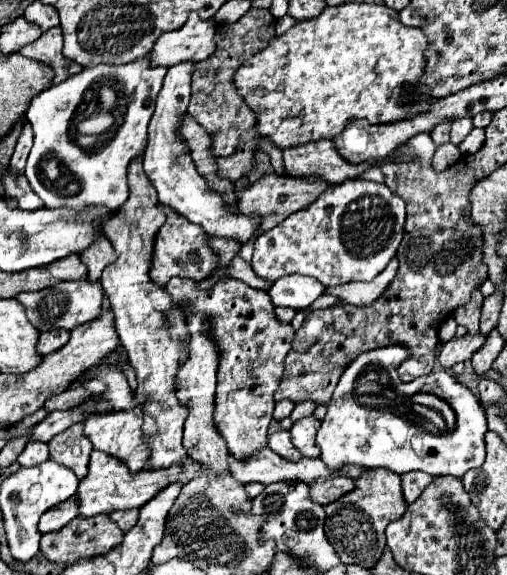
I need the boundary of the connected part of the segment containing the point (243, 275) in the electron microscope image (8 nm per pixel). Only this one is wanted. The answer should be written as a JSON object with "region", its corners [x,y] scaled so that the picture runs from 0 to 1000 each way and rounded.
{"region":[[[471,442],[448,463],[448,477],[452,477],[452,483],[471,483],[471,487],[479,487],[483,494],[491,494],[499,501],[527,504],[527,497],[535,497],[535,490],[515,487],[515,483],[503,483],[503,477],[495,477],[495,463]]]}

